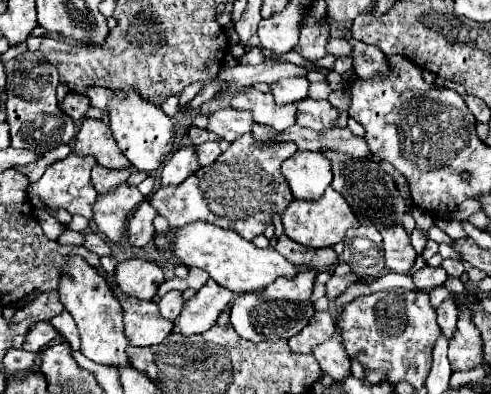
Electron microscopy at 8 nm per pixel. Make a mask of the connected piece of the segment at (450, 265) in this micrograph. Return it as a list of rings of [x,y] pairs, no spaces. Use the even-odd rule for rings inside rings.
[[[445,259],[442,262],[442,267],[446,270],[449,276],[459,278],[464,272],[463,262],[452,259]]]

